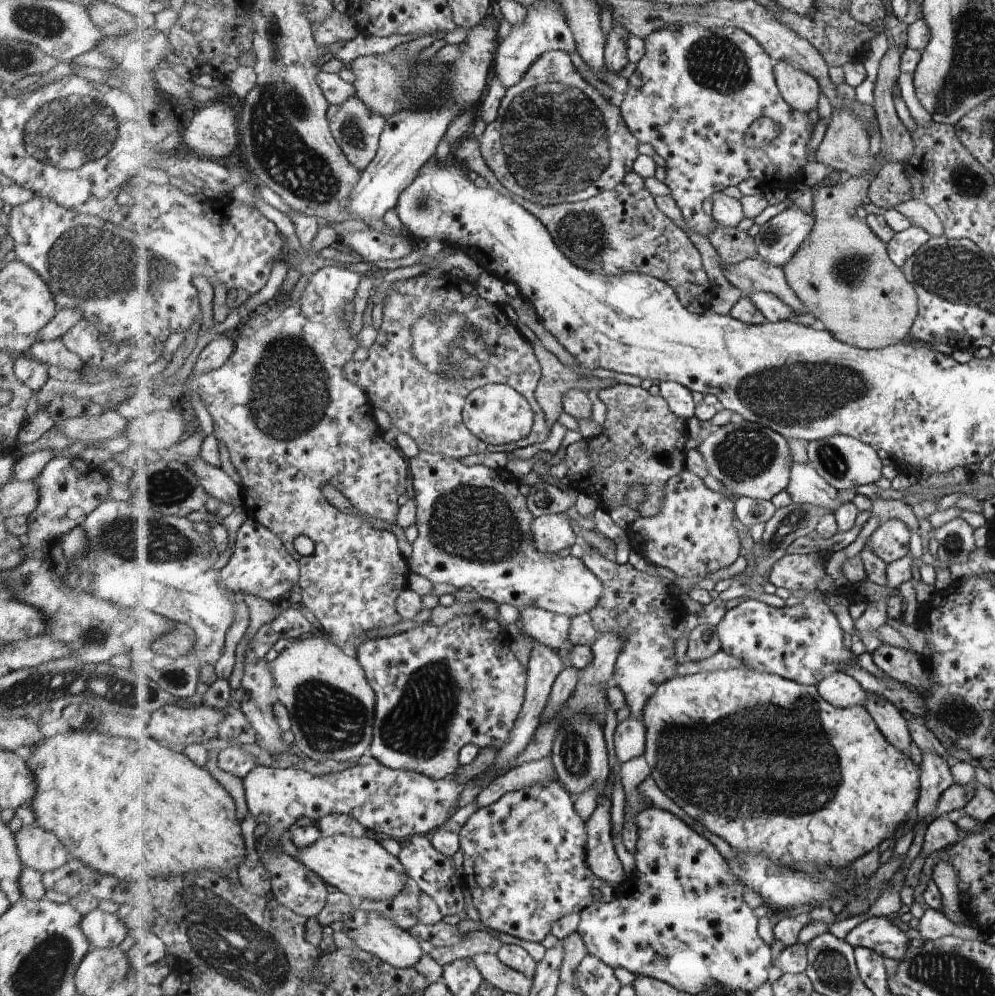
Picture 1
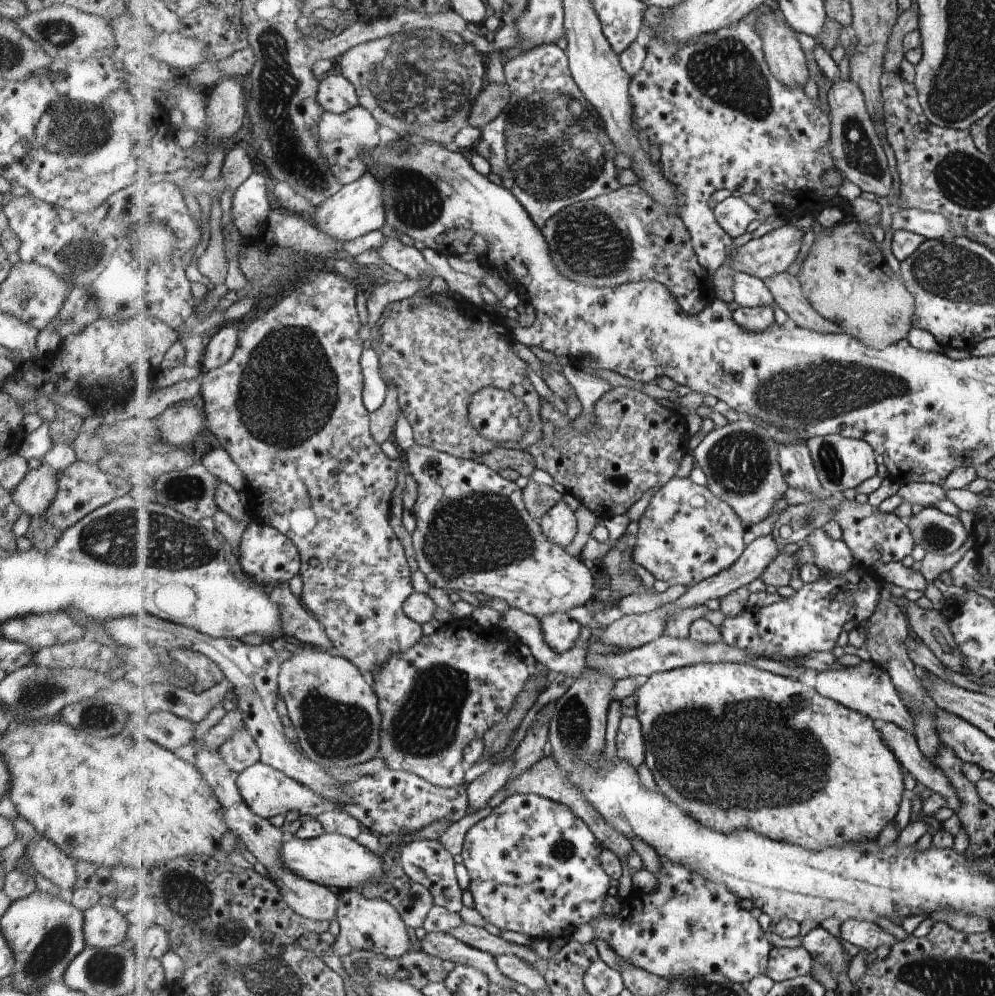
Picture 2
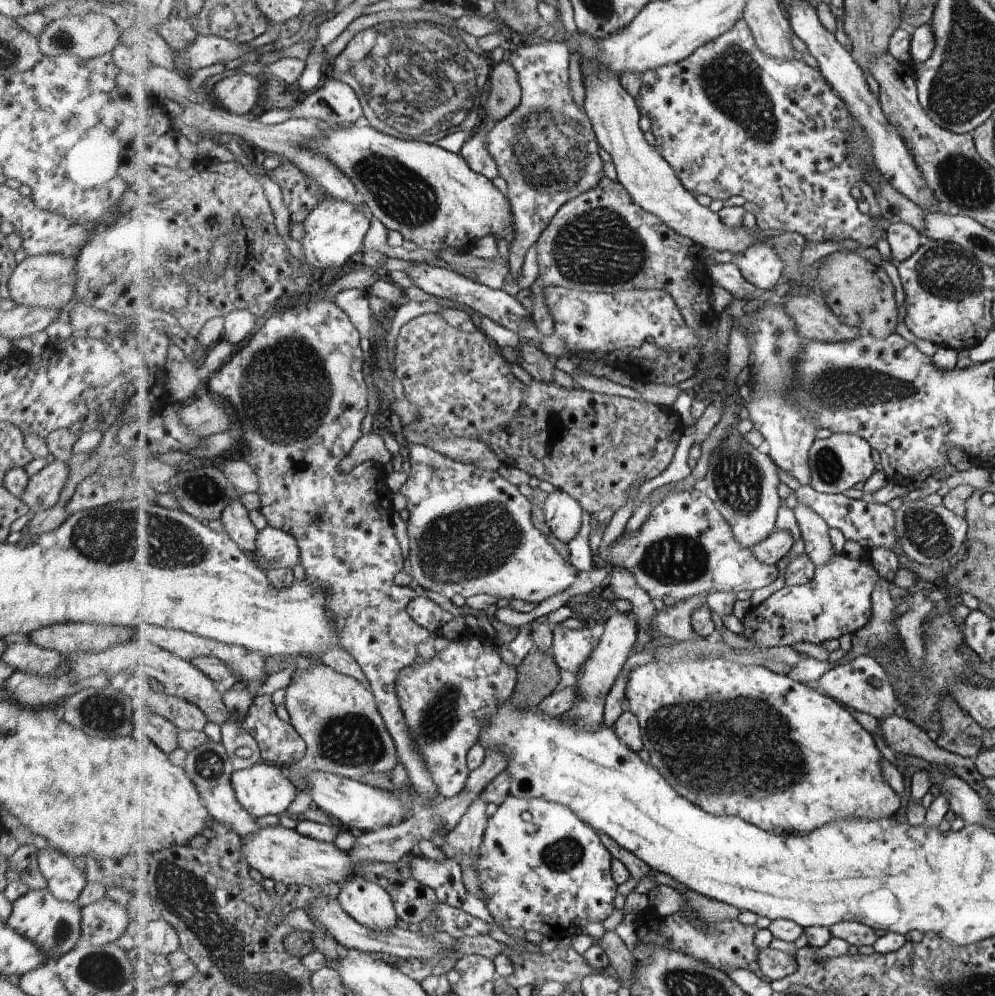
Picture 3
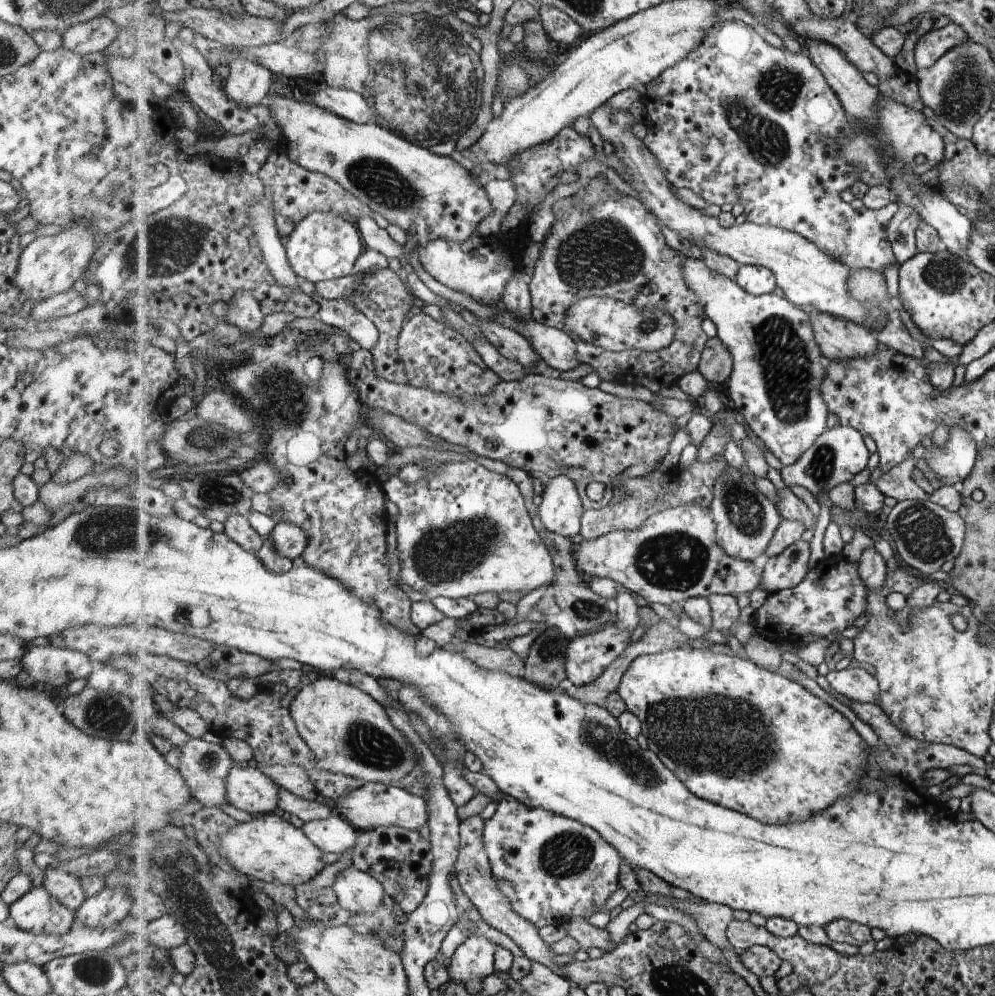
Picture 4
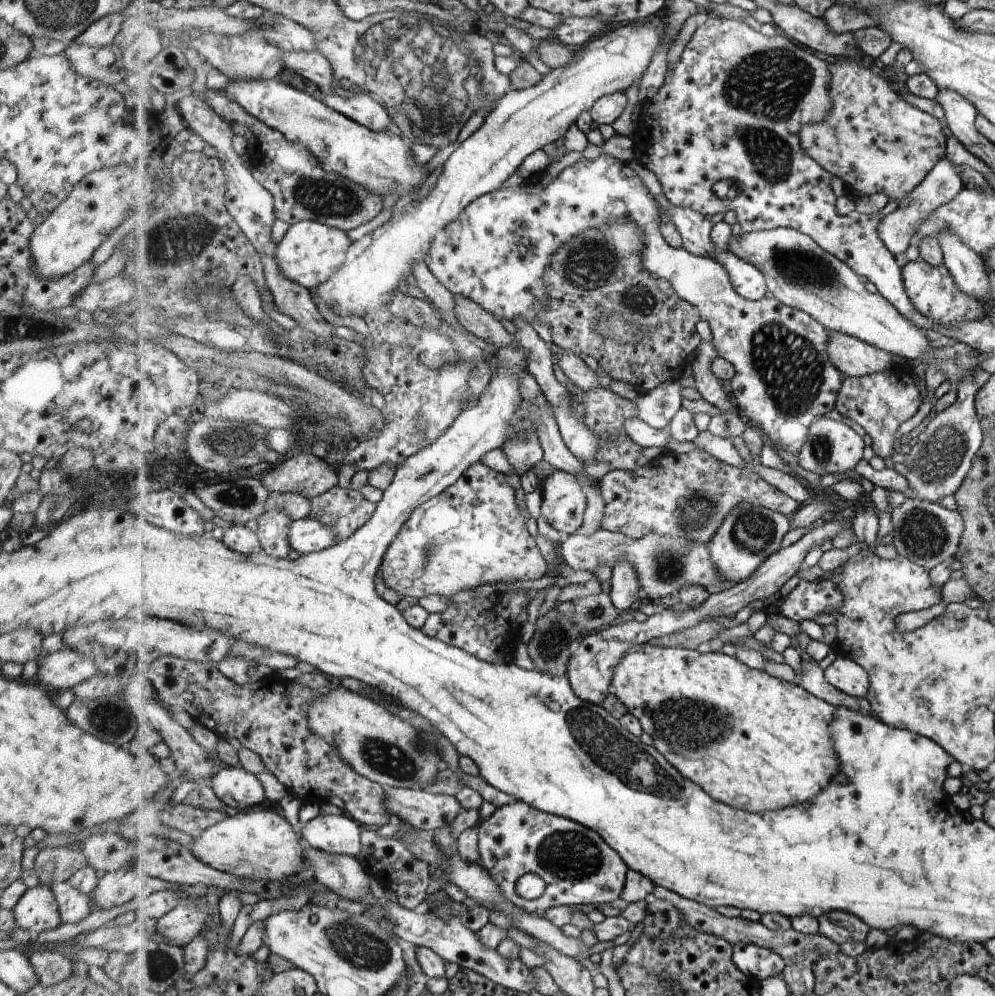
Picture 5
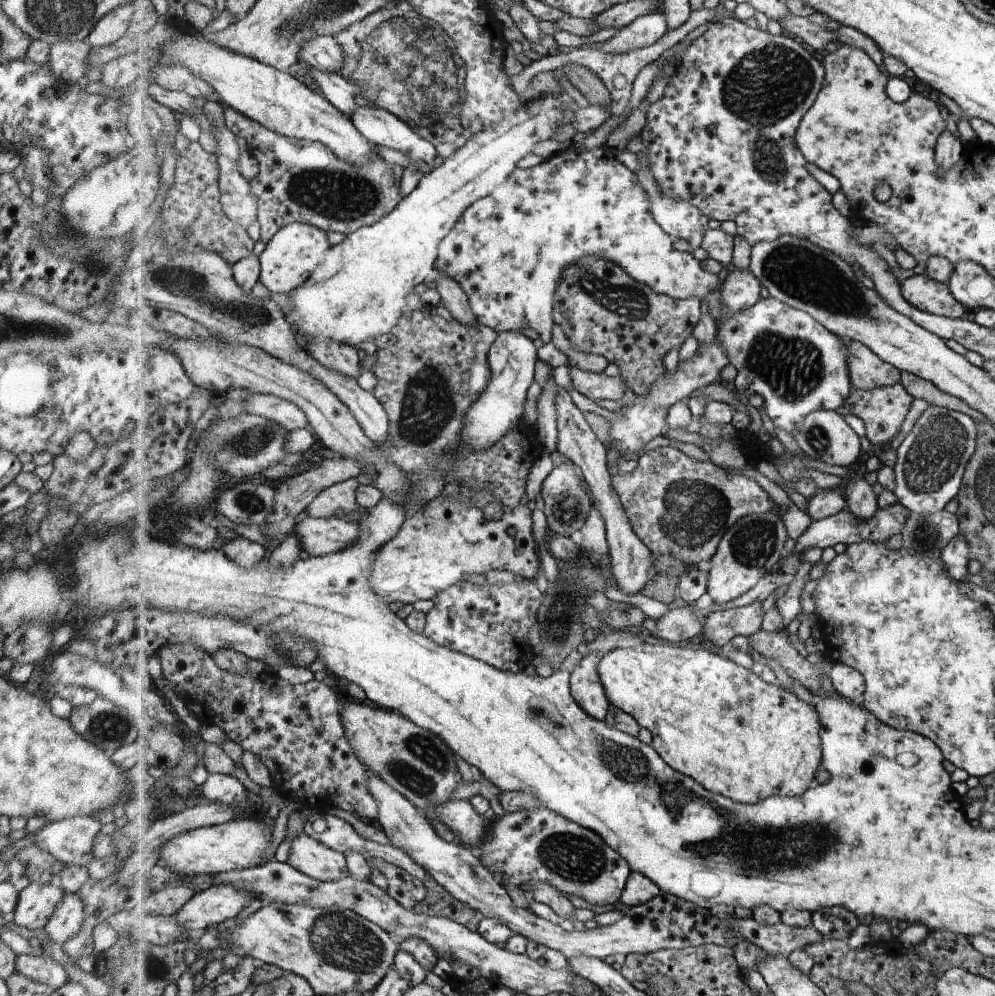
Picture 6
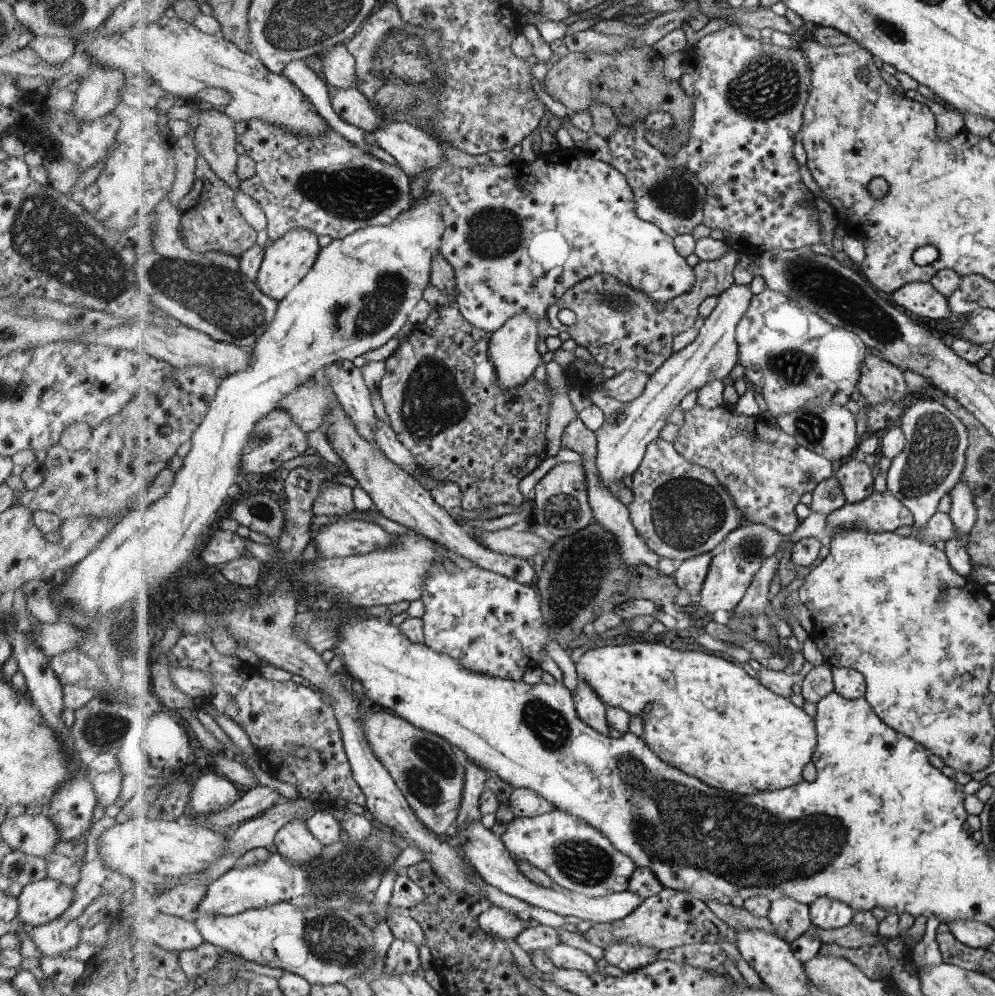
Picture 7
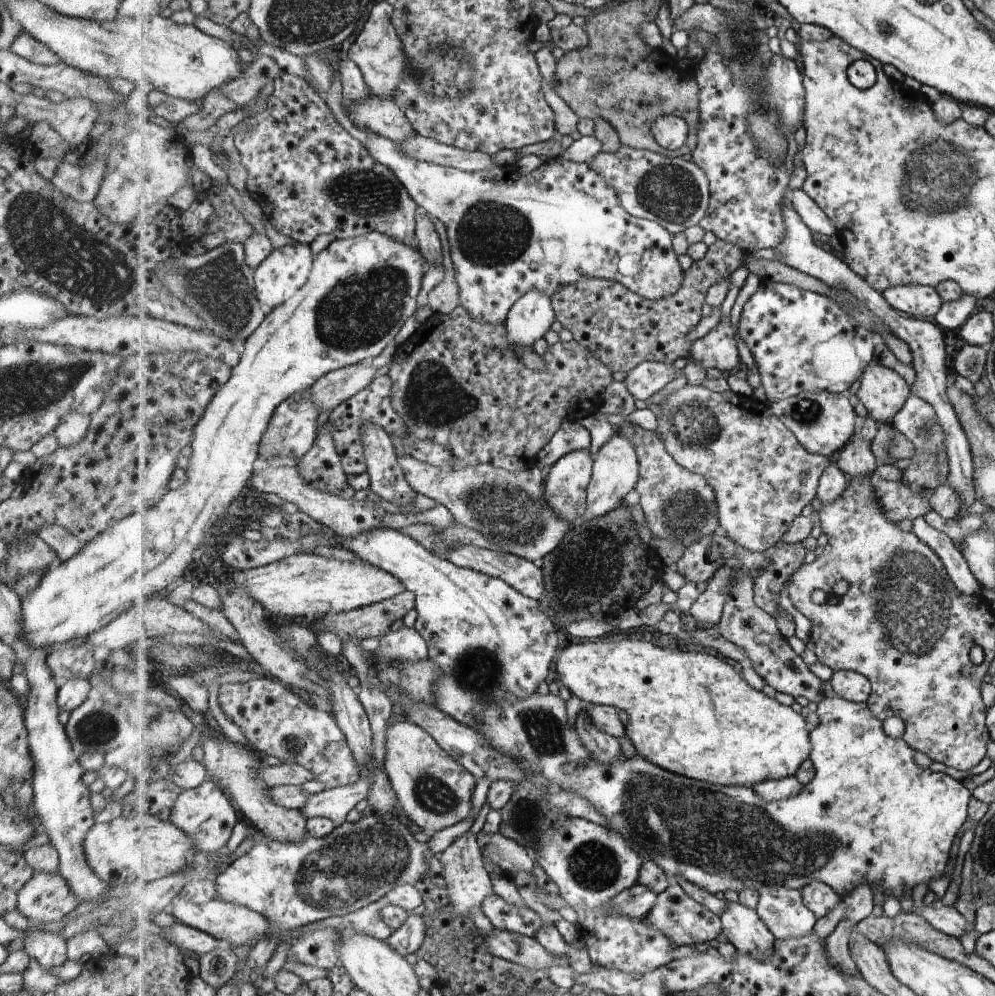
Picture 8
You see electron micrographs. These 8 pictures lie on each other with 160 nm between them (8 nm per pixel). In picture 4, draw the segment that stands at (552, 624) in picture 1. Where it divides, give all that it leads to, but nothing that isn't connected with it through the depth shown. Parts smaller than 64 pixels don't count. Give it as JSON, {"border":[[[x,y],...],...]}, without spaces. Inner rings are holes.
{"border":[[[615,624],[598,628],[590,633],[575,634],[568,640],[564,650],[564,665],[568,680],[577,686],[595,682],[608,670],[609,665],[622,655],[624,645],[629,642],[629,635],[628,631],[621,631]]]}

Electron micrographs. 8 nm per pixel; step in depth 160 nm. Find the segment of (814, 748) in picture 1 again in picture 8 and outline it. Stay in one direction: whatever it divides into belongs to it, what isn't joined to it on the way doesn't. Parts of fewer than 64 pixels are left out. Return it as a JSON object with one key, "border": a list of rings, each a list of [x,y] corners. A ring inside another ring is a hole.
{"border":[[[630,637],[618,642],[599,640],[572,644],[559,651],[554,672],[558,682],[569,687],[581,702],[611,705],[627,712],[626,735],[647,760],[696,781],[753,788],[765,781],[795,777],[812,754],[812,727],[803,714],[755,690],[733,666],[707,652],[660,648]]]}

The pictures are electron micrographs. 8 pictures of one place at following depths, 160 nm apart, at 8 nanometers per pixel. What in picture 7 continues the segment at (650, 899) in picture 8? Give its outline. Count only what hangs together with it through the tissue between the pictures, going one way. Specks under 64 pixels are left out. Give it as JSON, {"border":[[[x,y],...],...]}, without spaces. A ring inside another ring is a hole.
{"border":[[[481,820],[473,821],[460,834],[460,842],[463,843],[464,852],[472,866],[491,886],[510,894],[511,896],[527,901],[535,907],[543,907],[550,911],[557,911],[564,915],[575,915],[583,920],[591,920],[594,923],[610,923],[629,916],[645,899],[629,890],[622,893],[613,893],[606,897],[588,897],[573,891],[553,890],[529,880],[519,868],[517,861],[507,850],[500,836],[488,829]]]}

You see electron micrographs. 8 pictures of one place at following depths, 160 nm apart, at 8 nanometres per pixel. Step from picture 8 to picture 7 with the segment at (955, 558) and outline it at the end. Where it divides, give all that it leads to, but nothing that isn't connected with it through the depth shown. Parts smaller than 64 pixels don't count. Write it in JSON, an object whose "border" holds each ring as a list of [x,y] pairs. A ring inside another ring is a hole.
{"border":[[[917,397],[911,399],[907,410],[904,412],[899,422],[900,427],[905,432],[907,446],[905,450],[892,460],[892,467],[887,473],[888,490],[893,493],[909,510],[915,519],[915,533],[925,536],[926,524],[935,516],[940,502],[946,494],[958,485],[962,478],[963,468],[965,468],[965,452],[969,446],[968,428],[965,423],[951,412],[937,397],[923,399]]]}

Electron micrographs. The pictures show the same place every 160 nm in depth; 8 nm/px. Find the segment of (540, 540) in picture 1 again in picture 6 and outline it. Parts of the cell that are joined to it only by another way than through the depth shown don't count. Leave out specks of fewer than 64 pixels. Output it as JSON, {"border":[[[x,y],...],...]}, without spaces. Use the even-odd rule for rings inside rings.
{"border":[[[569,463],[558,465],[549,473],[542,486],[542,498],[547,530],[566,537],[582,530],[594,507],[592,496],[584,489],[584,480],[577,468]]]}

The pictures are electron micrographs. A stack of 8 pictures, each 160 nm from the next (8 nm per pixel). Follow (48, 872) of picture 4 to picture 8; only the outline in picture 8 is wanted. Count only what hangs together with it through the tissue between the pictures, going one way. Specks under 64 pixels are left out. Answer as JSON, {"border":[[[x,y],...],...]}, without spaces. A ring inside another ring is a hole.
{"border":[[[33,931],[28,936],[23,937],[23,950],[28,954],[29,957],[35,958],[37,964],[48,972],[51,967],[60,965],[65,962],[65,942],[58,933],[52,931]]]}

